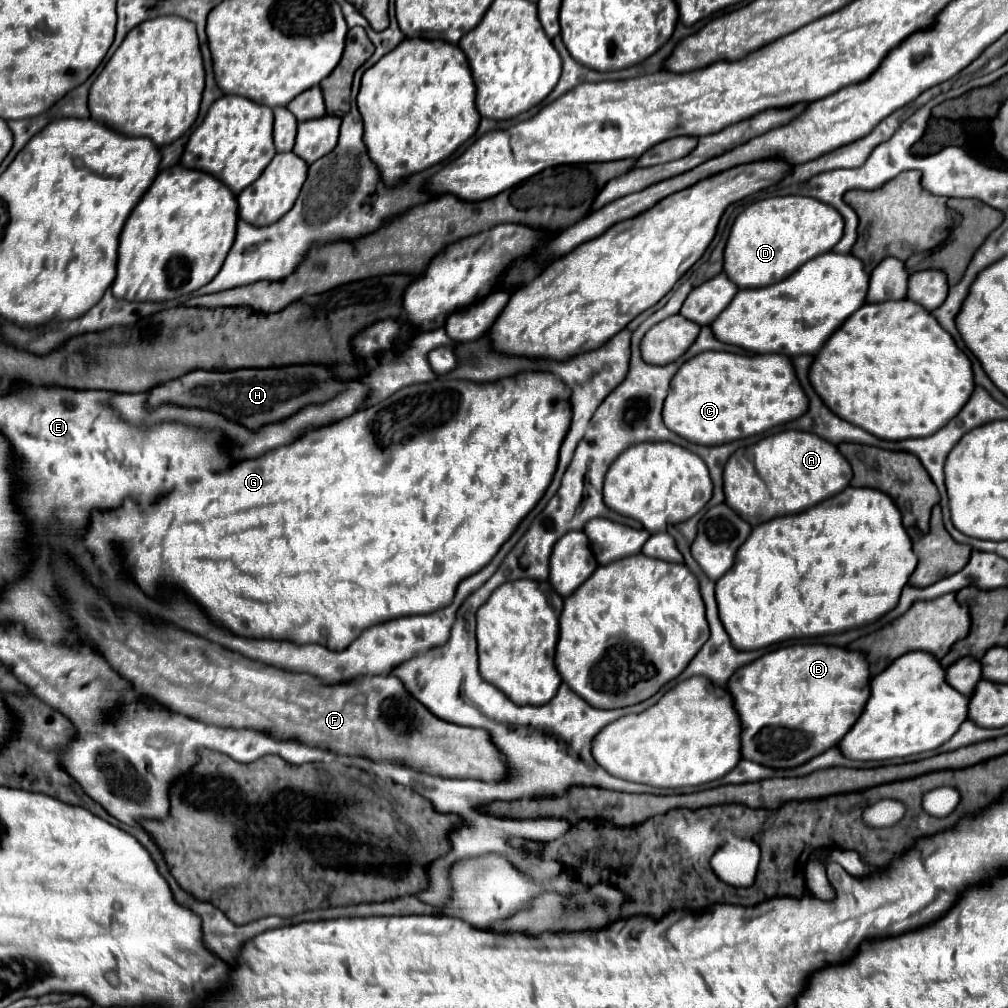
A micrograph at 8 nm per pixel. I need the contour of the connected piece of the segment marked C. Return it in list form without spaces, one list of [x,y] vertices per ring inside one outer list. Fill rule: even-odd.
[[[705,351],[685,361],[671,379],[663,419],[667,429],[699,445],[721,445],[799,419],[809,407],[787,355]]]

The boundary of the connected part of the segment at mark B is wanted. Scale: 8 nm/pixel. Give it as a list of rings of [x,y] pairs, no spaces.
[[[831,645],[781,647],[765,653],[745,667],[739,667],[727,683],[733,697],[733,707],[741,721],[741,757],[771,769],[803,765],[807,759],[813,759],[825,749],[835,747],[861,715],[869,699],[869,667],[865,655]]]

